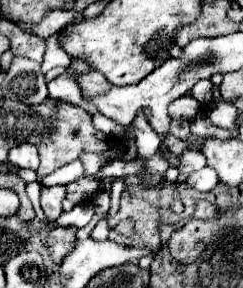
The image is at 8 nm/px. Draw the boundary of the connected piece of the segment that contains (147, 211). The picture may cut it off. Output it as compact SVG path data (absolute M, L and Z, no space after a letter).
M128 185L122 193L120 209L116 215L108 219L110 231L122 221L122 219L132 219L134 221L134 233L132 237L120 235L120 233L110 233L110 241L130 245L130 247L150 247L152 255L158 253L160 249L160 235L154 229L154 209L160 207L158 201L158 185L156 187L140 187L140 185Z

